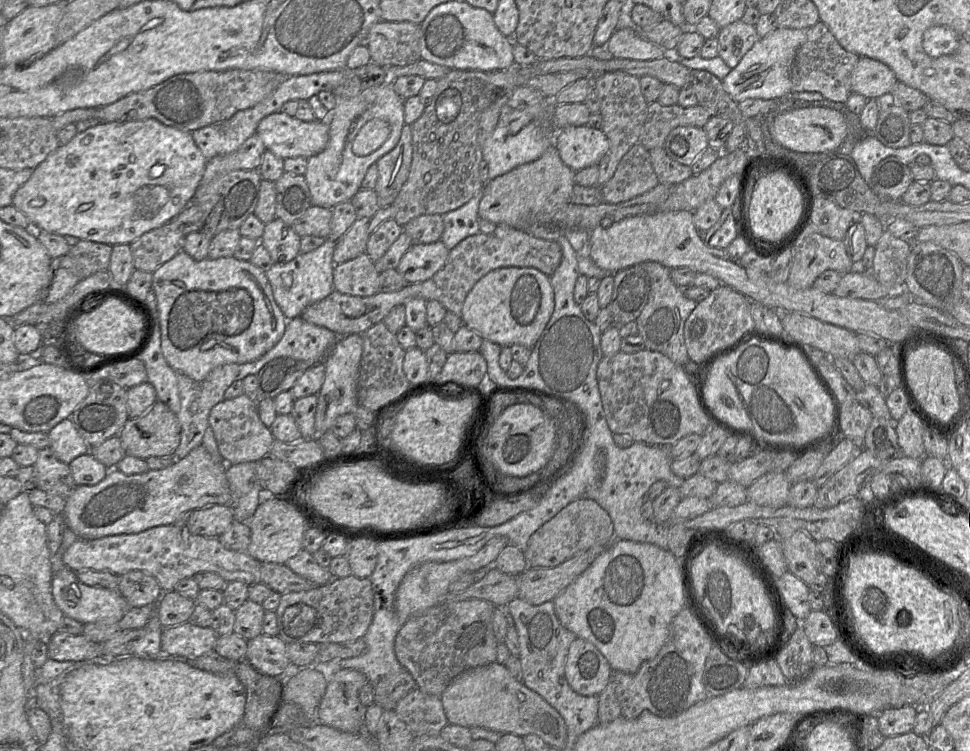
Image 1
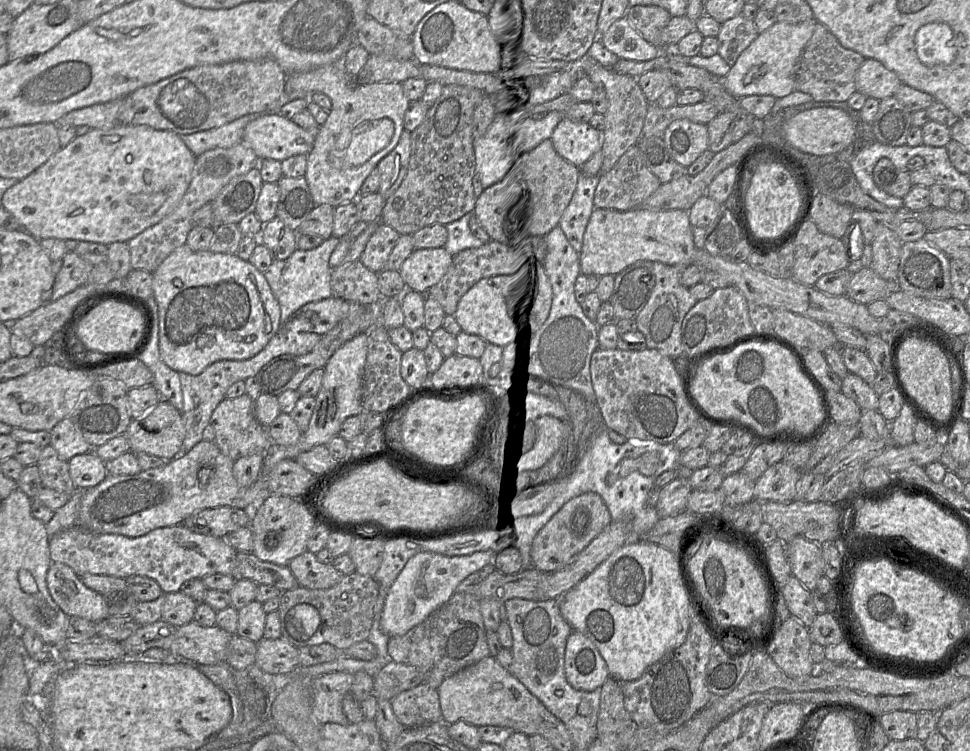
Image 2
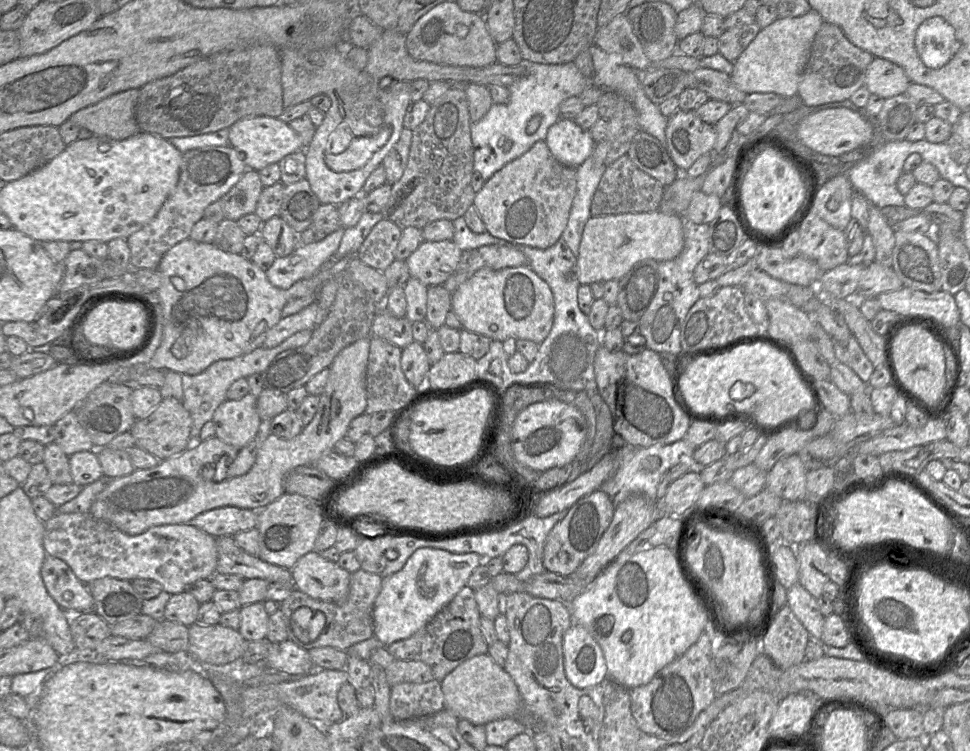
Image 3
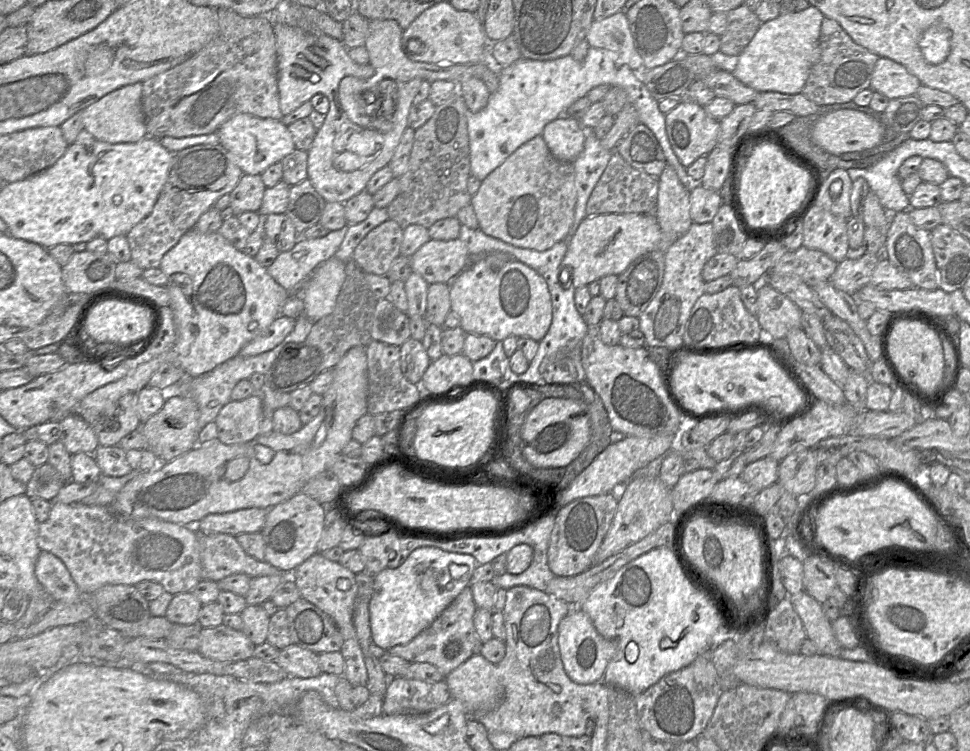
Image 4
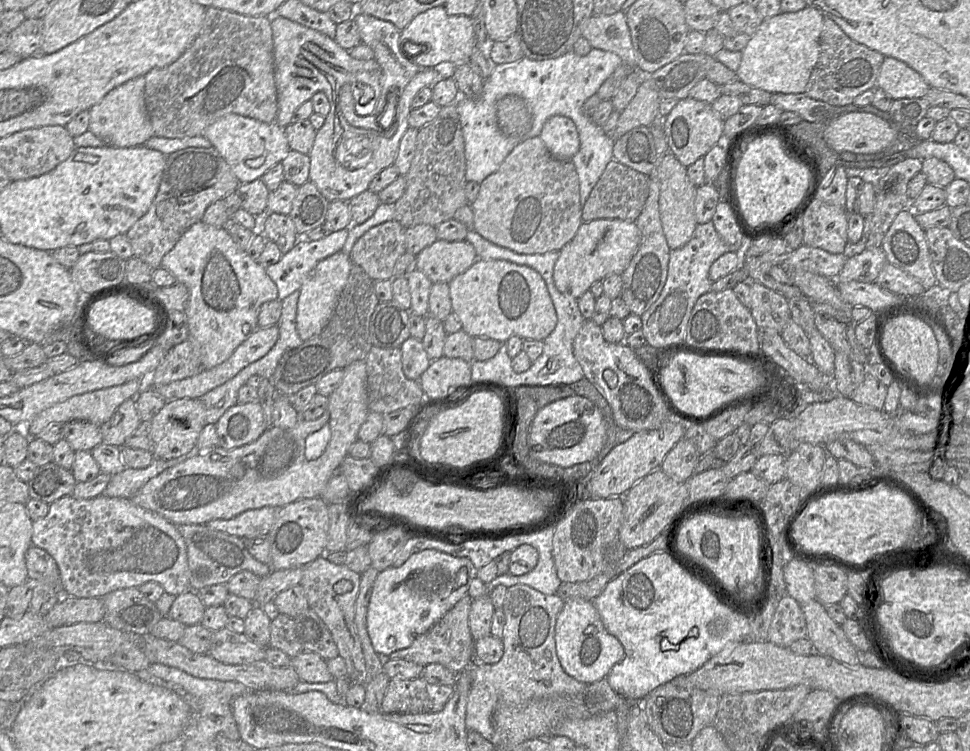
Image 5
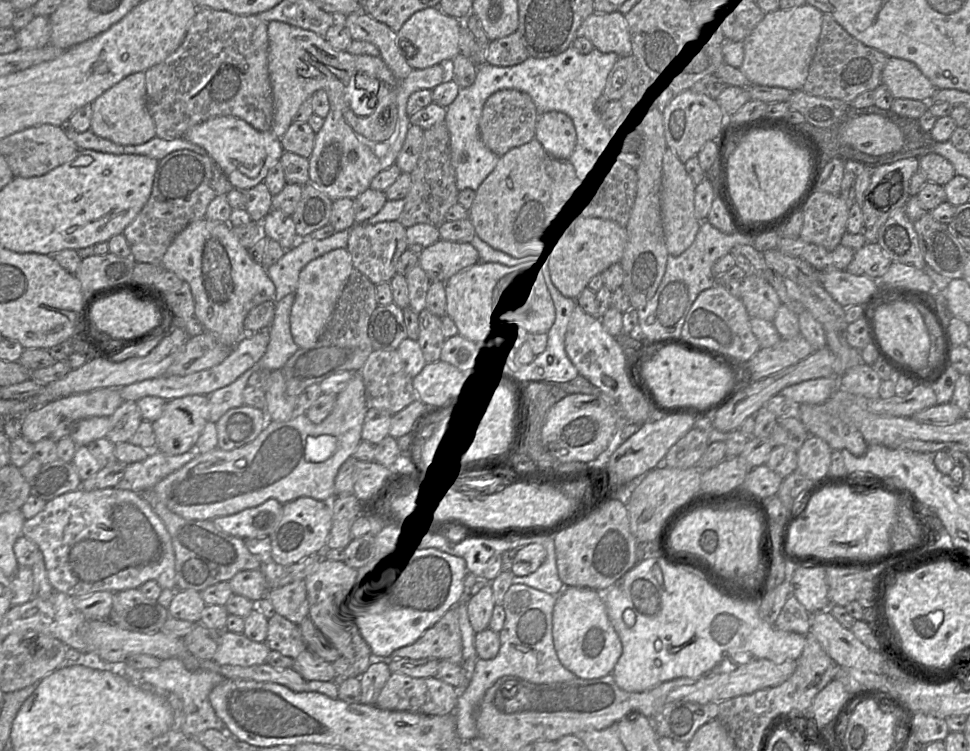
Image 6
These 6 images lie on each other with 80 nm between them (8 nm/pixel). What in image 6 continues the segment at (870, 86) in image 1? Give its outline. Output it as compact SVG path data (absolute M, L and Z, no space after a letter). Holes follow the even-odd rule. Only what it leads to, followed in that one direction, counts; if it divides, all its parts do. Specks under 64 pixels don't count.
M888 58L882 72L882 84L895 99L913 99L929 103L936 91L914 63L902 58Z

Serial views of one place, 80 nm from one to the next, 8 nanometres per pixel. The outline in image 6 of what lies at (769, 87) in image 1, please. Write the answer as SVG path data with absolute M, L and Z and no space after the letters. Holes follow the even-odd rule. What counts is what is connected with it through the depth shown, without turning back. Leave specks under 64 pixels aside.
M810 4L765 14L744 41L743 75L755 85L802 90L821 32L823 13Z

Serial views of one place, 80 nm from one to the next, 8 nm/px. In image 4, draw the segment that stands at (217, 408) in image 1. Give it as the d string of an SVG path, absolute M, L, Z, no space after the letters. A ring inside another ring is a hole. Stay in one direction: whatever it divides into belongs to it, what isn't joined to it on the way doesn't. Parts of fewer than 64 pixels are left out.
M254 394L241 401L230 401L222 407L214 422L217 439L226 445L247 443L260 435L263 401Z

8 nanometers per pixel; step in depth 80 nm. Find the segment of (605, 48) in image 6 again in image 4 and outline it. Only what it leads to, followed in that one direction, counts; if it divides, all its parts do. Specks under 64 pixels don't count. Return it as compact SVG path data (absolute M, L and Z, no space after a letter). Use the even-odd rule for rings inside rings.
M619 11L602 20L594 20L585 39L591 47L616 52L623 64L634 71L642 71L644 63L634 46L625 11Z

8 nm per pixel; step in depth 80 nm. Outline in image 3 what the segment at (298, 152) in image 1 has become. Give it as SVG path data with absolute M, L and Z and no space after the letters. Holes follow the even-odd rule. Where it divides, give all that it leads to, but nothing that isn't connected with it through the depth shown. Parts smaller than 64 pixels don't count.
M268 116L246 117L229 127L230 146L243 153L247 169L260 171L269 164L278 163L285 156L303 148L298 135L280 118Z

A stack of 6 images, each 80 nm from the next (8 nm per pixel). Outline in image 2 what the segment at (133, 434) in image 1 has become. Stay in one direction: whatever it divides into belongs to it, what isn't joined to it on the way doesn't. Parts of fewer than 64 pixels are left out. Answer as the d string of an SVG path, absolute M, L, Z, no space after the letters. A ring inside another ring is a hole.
M161 400L143 417L132 419L125 434L130 451L170 461L181 453L185 437L182 415Z

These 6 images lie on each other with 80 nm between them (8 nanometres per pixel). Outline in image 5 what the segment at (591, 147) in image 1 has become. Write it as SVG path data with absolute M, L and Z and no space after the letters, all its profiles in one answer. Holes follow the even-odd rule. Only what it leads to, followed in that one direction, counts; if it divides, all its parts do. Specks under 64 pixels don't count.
M562 115L548 118L539 134L550 154L559 160L570 160L578 152L580 140L574 122Z

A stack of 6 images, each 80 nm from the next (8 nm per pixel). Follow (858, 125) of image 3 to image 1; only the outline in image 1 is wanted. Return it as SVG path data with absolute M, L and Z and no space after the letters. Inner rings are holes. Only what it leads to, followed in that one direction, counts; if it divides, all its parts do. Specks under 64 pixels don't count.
M826 107L794 109L772 119L770 135L776 143L792 151L831 153L844 141L847 135L847 124L841 113L835 109Z

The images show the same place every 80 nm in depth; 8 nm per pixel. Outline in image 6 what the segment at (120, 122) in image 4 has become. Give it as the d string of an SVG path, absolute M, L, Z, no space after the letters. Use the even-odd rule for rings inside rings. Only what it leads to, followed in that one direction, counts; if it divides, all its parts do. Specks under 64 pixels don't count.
M145 71L136 72L106 90L91 103L91 131L119 145L140 145L156 136L156 128L146 107Z

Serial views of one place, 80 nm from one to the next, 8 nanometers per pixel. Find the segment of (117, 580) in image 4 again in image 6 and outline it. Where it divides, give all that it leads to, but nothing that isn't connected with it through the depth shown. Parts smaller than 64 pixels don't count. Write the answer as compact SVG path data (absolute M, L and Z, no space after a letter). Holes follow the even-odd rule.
M81 488L62 494L48 502L42 511L34 517L25 520L22 528L22 536L34 542L43 554L48 580L54 592L61 592L72 597L86 597L98 591L118 592L131 588L139 588L146 581L155 581L163 589L176 589L175 582L175 552L171 536L160 517L155 513L151 505L145 500L141 492L134 492L120 488L104 488L85 491Z

